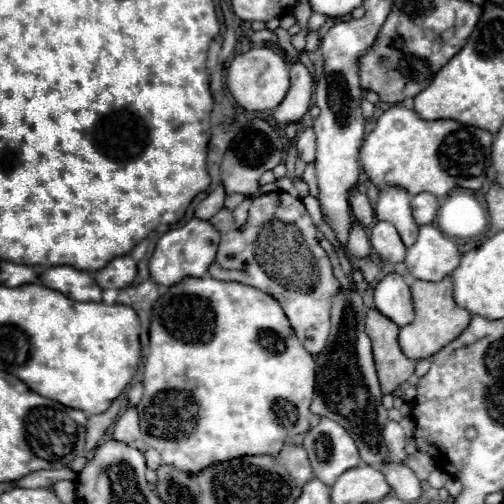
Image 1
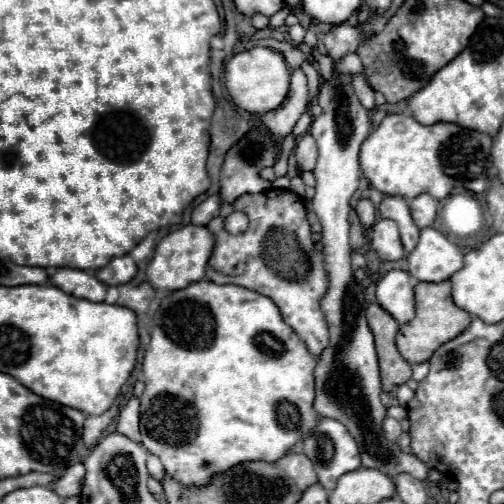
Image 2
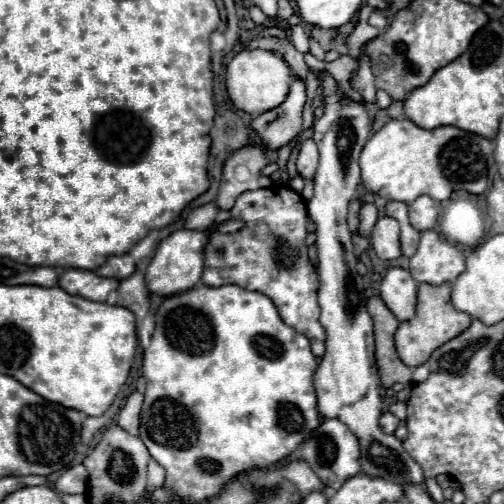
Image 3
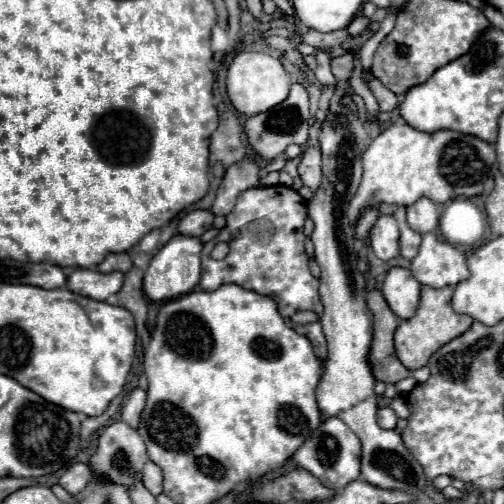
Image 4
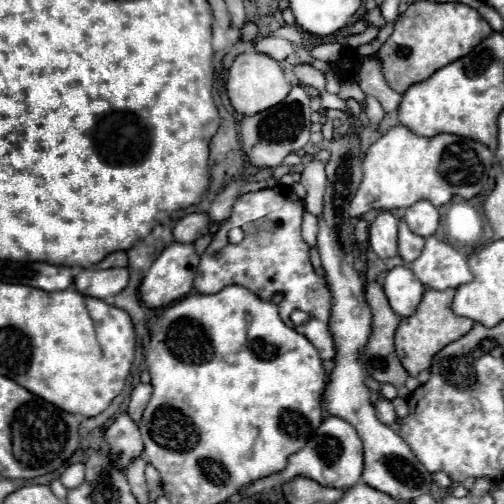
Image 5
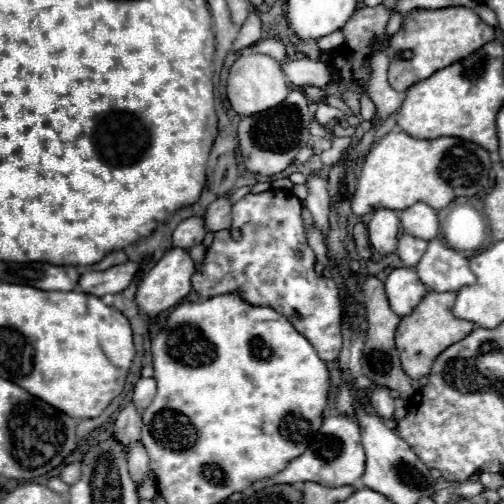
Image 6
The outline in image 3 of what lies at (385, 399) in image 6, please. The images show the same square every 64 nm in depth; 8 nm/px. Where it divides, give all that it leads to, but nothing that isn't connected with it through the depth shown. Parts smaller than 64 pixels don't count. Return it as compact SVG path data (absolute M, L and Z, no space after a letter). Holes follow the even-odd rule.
M384 412L382 418L380 418L380 426L382 426L382 430L388 432L388 434L394 434L394 430L398 428L398 424L400 424L400 420L398 420L394 414L390 414L390 412Z

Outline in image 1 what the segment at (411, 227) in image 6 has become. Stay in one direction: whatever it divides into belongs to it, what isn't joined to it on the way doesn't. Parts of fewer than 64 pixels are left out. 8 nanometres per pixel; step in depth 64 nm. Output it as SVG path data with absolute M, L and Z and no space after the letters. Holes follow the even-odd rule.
M420 192L412 198L412 214L416 224L430 224L438 212L438 198L430 192Z

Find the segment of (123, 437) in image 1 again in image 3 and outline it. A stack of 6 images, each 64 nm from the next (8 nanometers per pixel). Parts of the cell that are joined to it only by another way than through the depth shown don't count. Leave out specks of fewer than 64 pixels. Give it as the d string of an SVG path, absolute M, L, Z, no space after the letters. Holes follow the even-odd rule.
M134 392L126 400L126 406L118 414L118 426L124 428L128 434L138 436L138 426L140 426L140 408L142 408L142 394Z

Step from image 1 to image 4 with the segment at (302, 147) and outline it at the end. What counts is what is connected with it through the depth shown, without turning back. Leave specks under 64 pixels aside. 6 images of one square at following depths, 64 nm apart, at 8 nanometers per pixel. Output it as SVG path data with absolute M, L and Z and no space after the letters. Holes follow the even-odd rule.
M304 146L302 160L298 164L298 174L310 190L316 190L322 180L322 168L320 168L320 150L316 146Z

